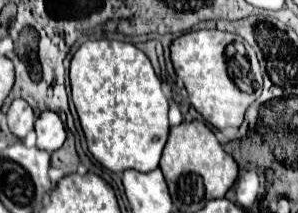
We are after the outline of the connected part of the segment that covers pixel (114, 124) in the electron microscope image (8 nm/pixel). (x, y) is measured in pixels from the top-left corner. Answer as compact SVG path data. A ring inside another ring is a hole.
M87 41L71 59L69 79L91 155L113 173L123 173L125 169L149 173L157 169L169 137L167 97L147 55L123 41Z

